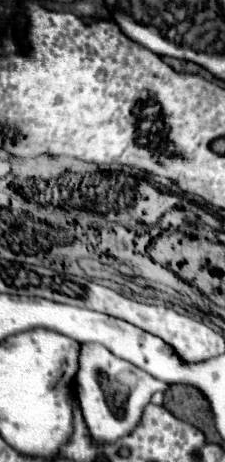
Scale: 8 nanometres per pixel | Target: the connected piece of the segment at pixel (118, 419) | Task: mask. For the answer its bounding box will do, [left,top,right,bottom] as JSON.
[75,344,165,442]

